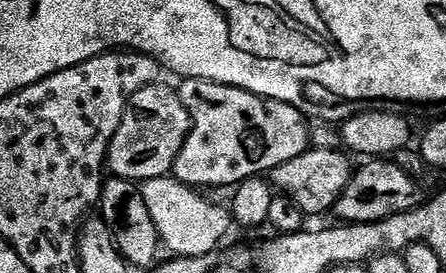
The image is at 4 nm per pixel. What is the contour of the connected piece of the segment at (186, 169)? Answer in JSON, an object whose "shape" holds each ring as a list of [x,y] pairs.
{"shape":[[[185,78],[181,85],[177,93],[191,117],[191,131],[175,161],[173,176],[178,182],[192,188],[234,188],[246,178],[276,170],[312,145],[307,115],[289,104],[209,80]]]}

